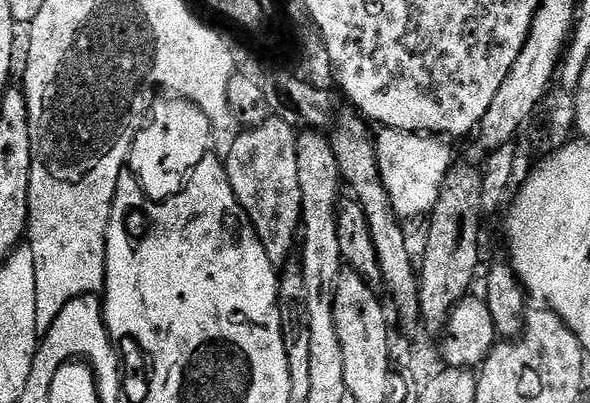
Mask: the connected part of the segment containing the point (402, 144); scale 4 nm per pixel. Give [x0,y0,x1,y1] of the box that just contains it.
[374,127,453,219]

